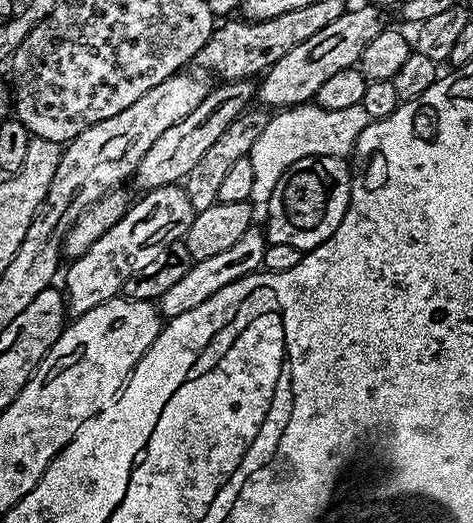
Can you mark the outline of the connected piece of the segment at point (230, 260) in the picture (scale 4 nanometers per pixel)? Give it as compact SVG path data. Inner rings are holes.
M252 226L244 234L244 238L240 238L240 242L228 246L228 250L223 250L213 258L193 261L188 274L184 274L184 278L180 278L180 282L175 282L172 290L164 290L162 299L157 301L159 313L166 320L176 318L180 314L184 314L184 310L193 310L195 306L200 306L200 302L212 298L212 294L216 294L216 290L224 290L224 286L244 278L249 272L259 271L262 268L266 246L265 231L261 227Z

